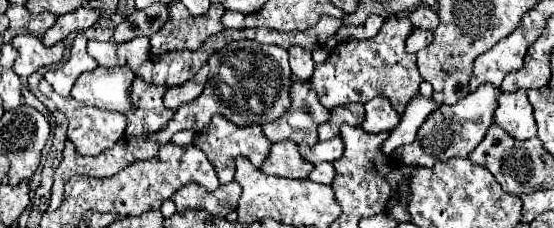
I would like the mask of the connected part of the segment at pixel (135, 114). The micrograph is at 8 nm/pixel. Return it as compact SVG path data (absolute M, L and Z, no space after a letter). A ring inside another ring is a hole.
M135 78L131 92L133 106L129 108L129 114L125 114L129 120L127 128L129 136L143 136L157 132L171 120L173 110L163 106L165 90L167 90L165 86L147 84L145 80Z

